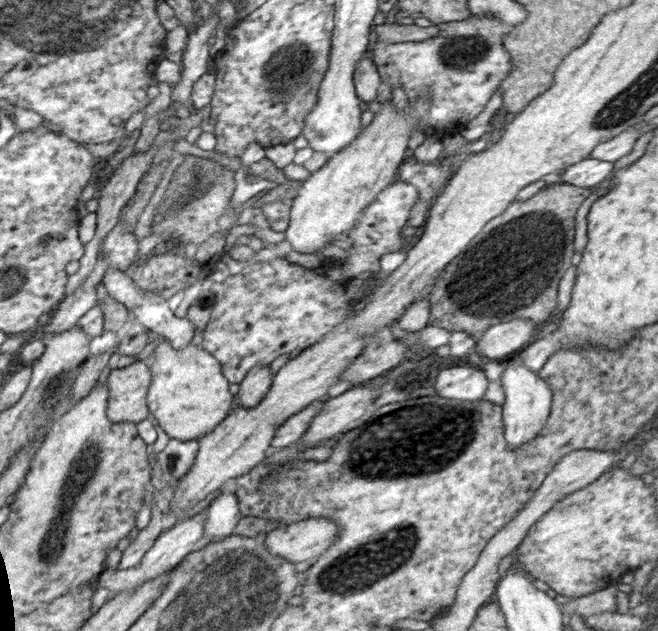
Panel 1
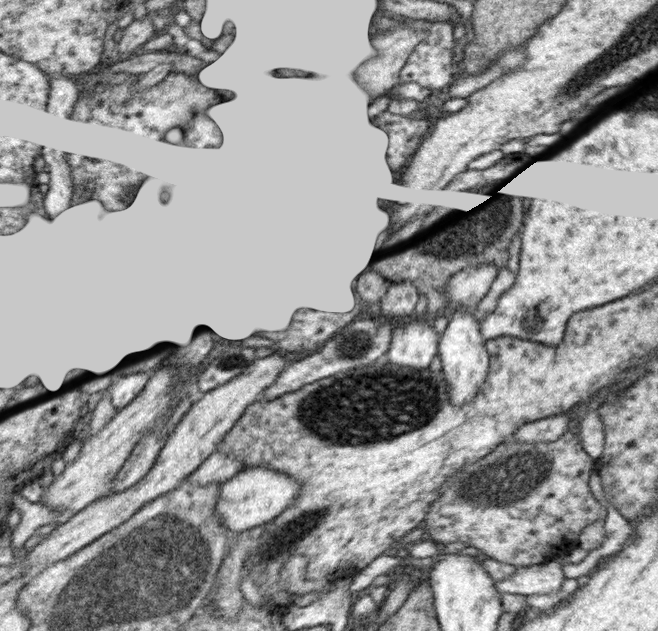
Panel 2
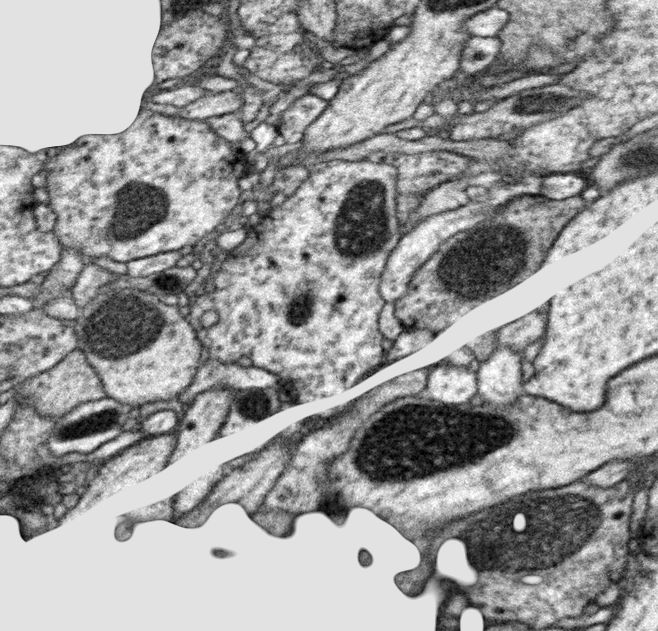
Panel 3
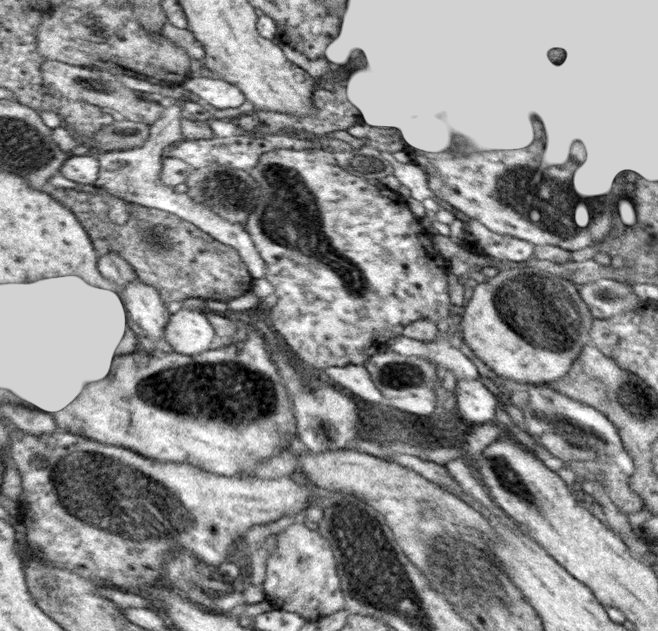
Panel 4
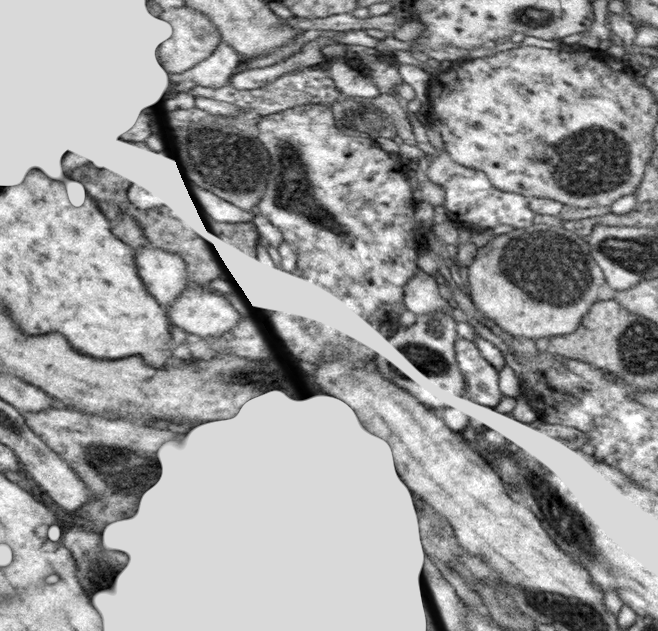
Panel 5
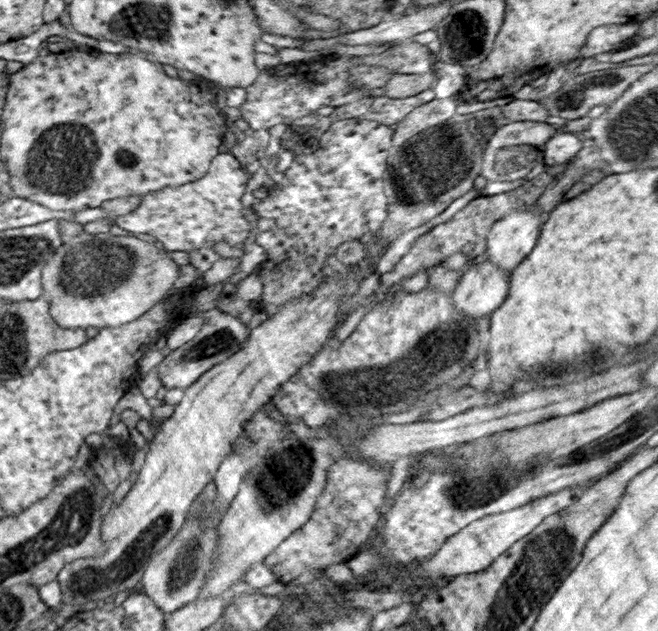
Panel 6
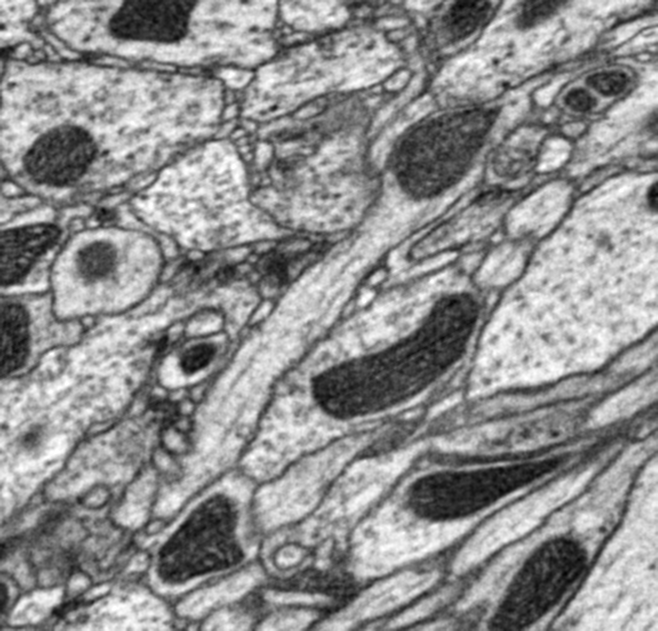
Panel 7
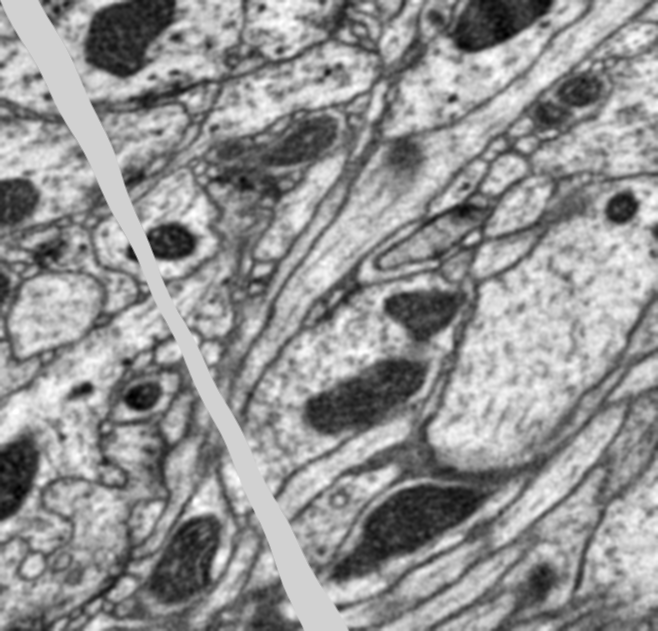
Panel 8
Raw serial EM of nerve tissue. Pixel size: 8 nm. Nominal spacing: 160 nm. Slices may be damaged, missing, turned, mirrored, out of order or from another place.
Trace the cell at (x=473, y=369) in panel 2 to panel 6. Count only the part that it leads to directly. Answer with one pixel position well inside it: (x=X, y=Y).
(x=514, y=237)

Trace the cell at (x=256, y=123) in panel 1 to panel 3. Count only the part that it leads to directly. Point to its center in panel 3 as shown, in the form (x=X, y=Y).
(x=268, y=9)

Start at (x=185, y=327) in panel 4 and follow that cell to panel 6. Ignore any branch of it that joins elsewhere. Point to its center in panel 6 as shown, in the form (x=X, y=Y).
(x=479, y=291)

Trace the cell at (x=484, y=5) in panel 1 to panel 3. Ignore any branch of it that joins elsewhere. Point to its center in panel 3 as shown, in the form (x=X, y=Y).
(x=486, y=24)

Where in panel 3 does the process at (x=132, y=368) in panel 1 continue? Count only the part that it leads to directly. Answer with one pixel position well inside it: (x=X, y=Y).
(x=57, y=392)

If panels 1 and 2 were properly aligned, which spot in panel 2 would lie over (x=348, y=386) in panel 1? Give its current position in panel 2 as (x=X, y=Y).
(x=288, y=345)

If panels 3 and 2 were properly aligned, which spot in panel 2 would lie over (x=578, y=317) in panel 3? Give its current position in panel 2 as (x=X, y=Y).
(x=547, y=253)

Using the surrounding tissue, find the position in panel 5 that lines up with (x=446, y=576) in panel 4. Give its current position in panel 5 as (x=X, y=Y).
(x=455, y=578)

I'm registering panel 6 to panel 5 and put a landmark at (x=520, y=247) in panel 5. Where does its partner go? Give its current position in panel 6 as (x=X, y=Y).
(x=131, y=254)

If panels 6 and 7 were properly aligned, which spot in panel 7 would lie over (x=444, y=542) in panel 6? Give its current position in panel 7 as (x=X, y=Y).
(x=436, y=550)

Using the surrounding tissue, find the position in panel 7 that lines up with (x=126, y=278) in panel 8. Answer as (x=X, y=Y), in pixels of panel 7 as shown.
(x=174, y=238)

